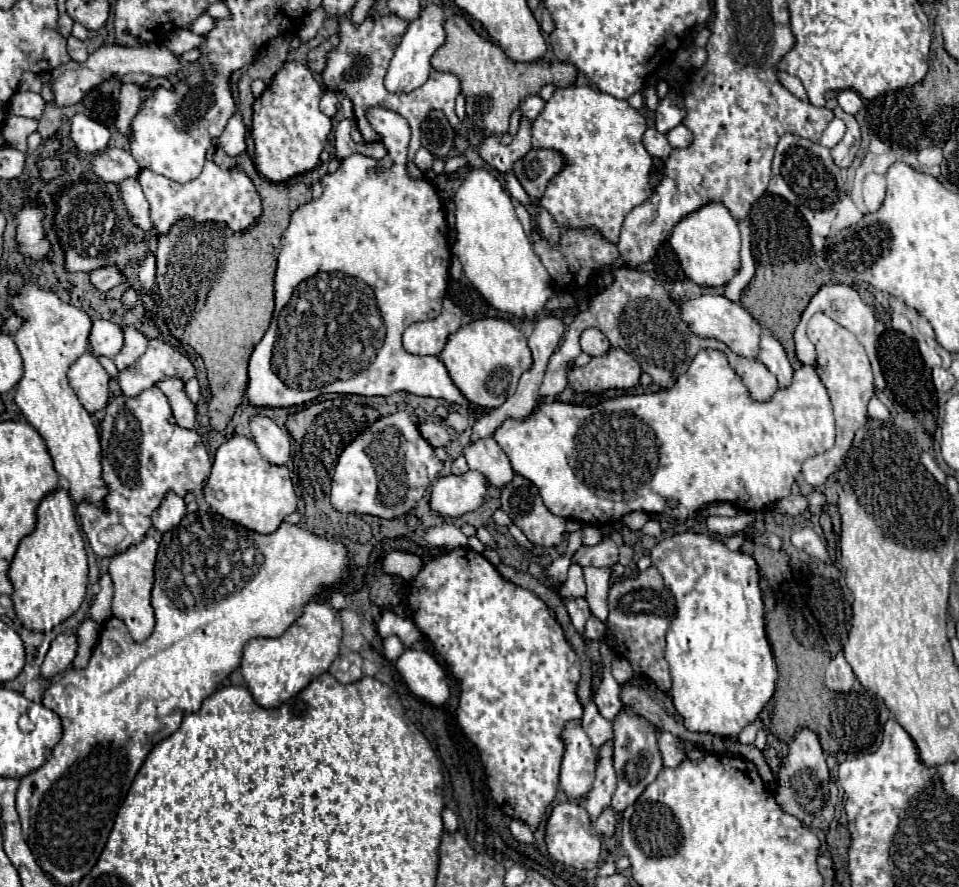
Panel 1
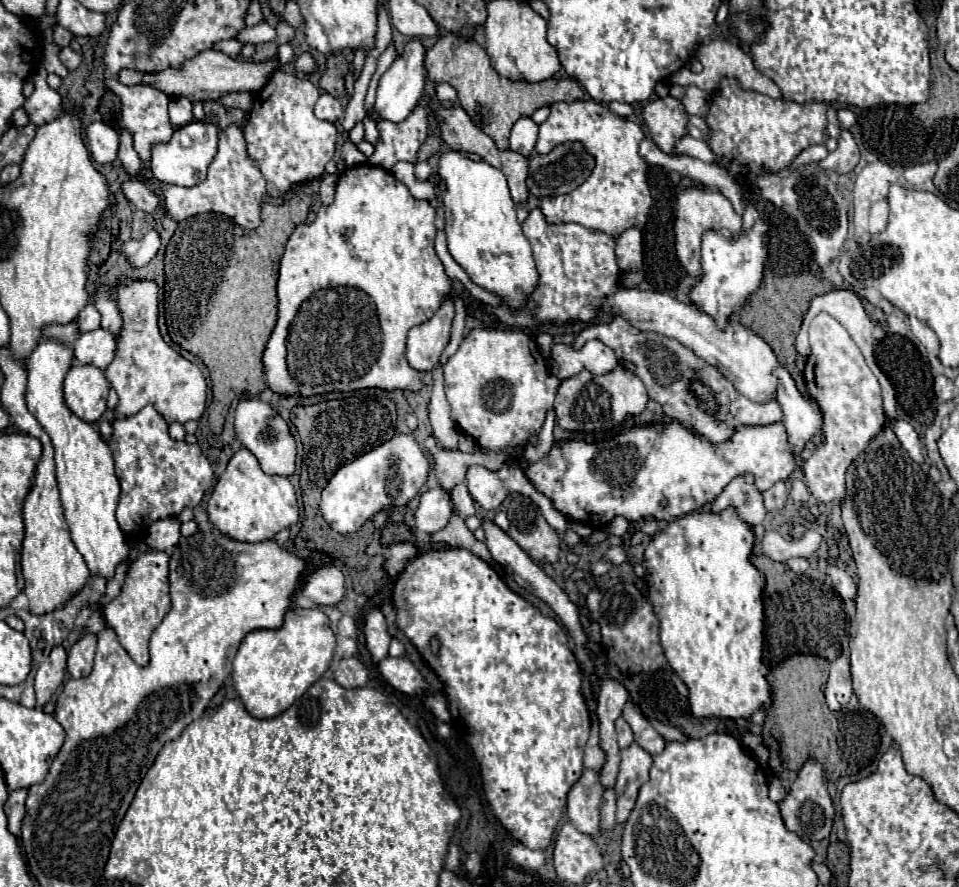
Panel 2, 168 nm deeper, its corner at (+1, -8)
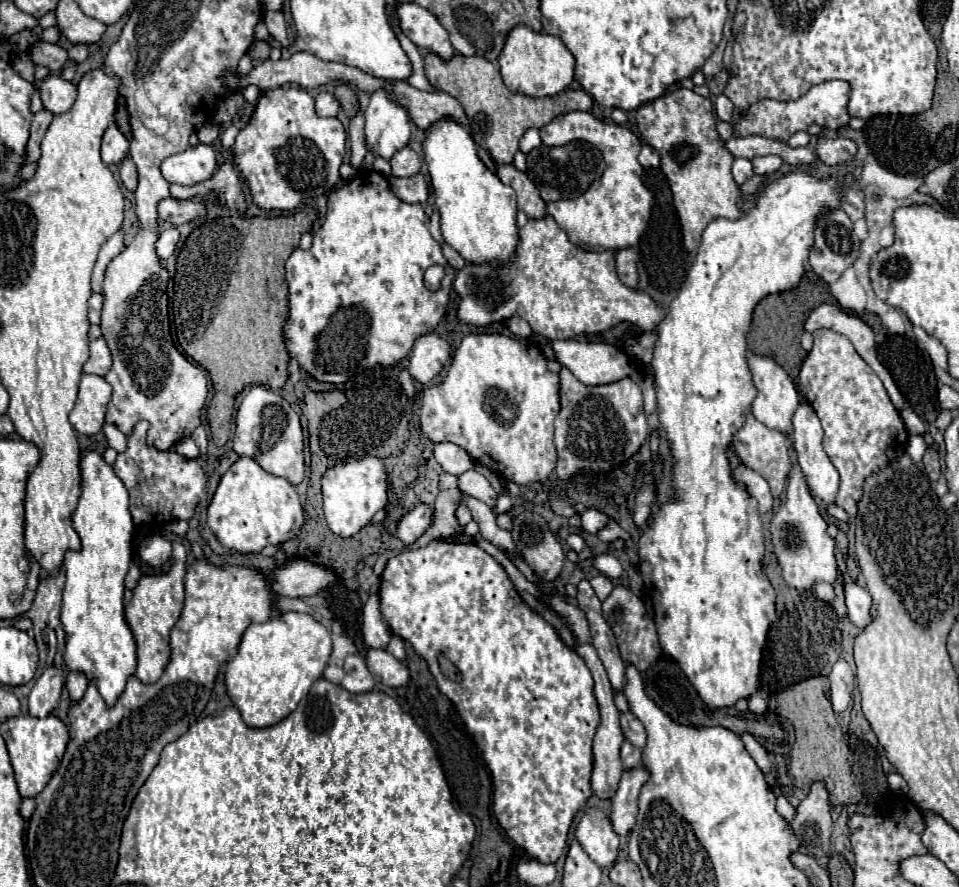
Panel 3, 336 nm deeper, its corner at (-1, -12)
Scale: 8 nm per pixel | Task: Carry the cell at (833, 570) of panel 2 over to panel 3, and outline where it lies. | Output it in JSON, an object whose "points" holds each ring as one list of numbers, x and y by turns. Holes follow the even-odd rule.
{"points":[[847,584,845,586,845,602,849,608,849,620,853,622,853,626,857,626,859,630,863,630,869,622,871,622,871,596,865,588,861,588,859,584]]}

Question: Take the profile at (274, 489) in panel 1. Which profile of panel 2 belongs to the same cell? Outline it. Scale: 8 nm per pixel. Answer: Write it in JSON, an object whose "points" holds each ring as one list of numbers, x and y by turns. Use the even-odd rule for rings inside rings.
{"points":[[241,448,233,454,225,472,219,476,207,502,207,514,213,526,233,540,263,542,271,540,279,530,297,524,299,506,289,478,265,474,257,458,247,448]]}

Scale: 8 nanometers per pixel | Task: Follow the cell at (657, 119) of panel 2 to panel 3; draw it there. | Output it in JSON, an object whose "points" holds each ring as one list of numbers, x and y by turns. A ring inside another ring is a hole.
{"points":[[677,88,643,104,637,110,635,120,641,138,661,156,661,170,667,176,683,228,683,246,695,254,701,244,701,234,711,220,737,220,741,216,737,206,739,186,731,176,731,164,735,158,717,134,713,104,709,98,703,98,693,90]]}

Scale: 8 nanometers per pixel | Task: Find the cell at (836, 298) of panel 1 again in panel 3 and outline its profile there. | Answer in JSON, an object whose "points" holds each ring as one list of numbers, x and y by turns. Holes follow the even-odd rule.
{"points":[[821,304,821,306,817,306,817,308,809,314,809,318,807,318,807,322,805,322,805,330,807,330,807,332,815,332,815,330,819,330,819,328,829,328,829,330,833,330,833,332,839,332,839,334,847,336,847,338,851,340,851,344,855,346,857,354,859,354,859,356,873,368,873,372,881,378,881,382,883,382,883,386,885,386,885,390,887,390,887,394,889,394,893,406,895,406,897,410,903,410,905,400,903,400,899,388,895,386,895,380,891,378,889,370,887,370,885,366,881,366,881,362,877,360,873,330,871,330,861,318,857,318,855,314,843,312,843,310,841,310,839,306,835,306,835,304]]}

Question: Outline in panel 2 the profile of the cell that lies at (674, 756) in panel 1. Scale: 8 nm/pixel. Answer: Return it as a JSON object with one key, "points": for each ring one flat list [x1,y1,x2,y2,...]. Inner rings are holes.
{"points":[[631,700,625,702,625,708,623,708,623,718,629,722,633,734,635,734,635,742,639,746,643,746,643,750,647,750,649,754,659,754,663,748,665,748,665,740,663,736,649,724,647,718,643,718]]}

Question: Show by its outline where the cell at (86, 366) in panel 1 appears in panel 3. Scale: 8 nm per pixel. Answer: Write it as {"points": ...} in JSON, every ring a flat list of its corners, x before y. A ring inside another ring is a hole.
{"points":[[83,374,79,384,79,396,75,408,69,414,69,422,79,434,95,436,103,428,109,400,111,400,111,386,103,376]]}

